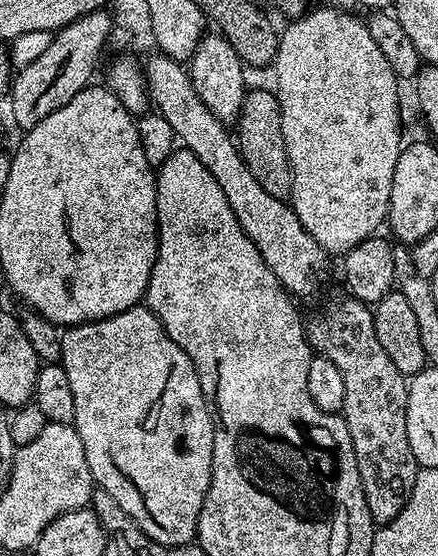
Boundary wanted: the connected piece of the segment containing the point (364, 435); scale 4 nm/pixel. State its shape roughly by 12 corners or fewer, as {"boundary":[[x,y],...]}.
{"boundary":[[355,297],[308,319],[309,344],[343,375],[374,523],[395,520],[419,469],[406,375]]}

